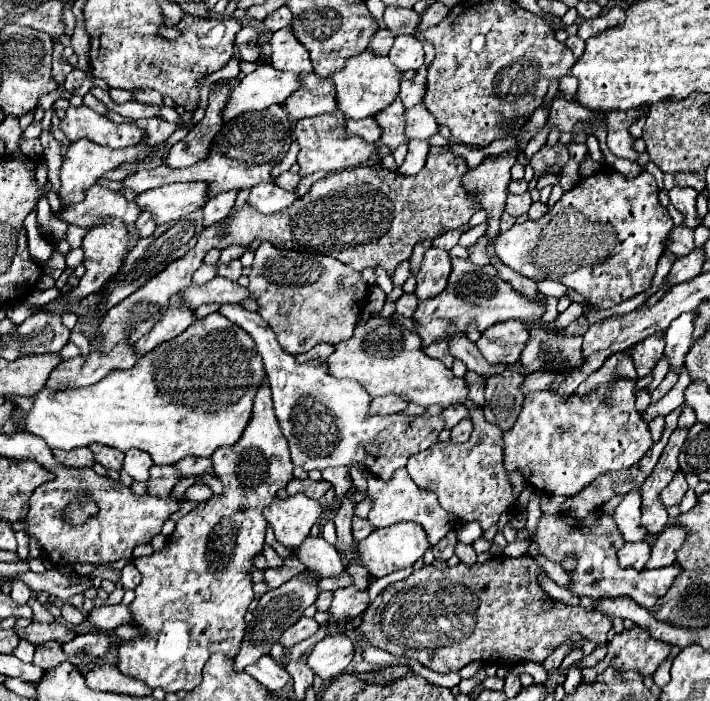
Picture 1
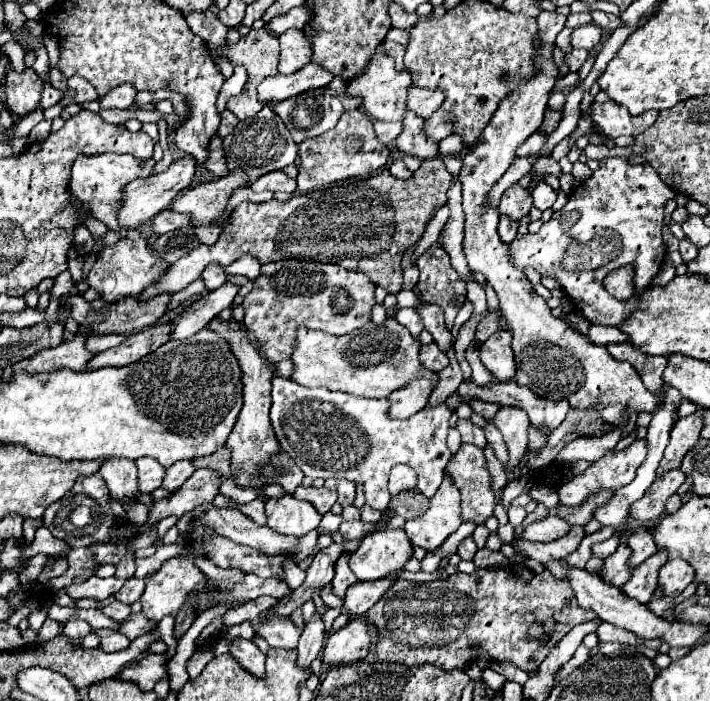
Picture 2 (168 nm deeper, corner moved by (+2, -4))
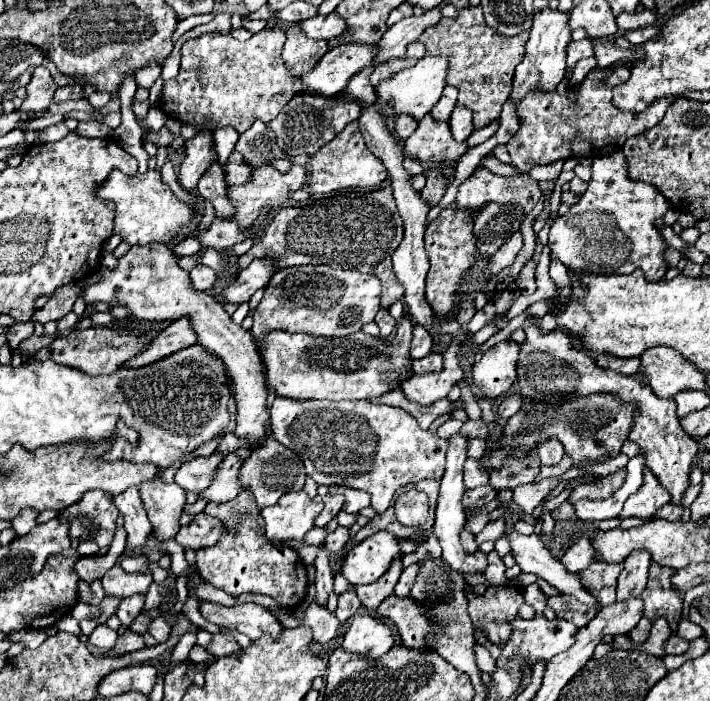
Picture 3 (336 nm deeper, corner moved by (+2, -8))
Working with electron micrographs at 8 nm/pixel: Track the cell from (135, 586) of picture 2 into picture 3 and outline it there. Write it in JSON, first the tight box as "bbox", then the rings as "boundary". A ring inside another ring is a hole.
{"bbox":[115,594,145,628],"boundary":[[[141,594],[127,596],[125,600],[121,600],[115,616],[121,620],[121,624],[125,628],[129,628],[129,624],[135,620],[135,616],[143,610],[143,604],[145,604],[145,596],[141,596]]]}

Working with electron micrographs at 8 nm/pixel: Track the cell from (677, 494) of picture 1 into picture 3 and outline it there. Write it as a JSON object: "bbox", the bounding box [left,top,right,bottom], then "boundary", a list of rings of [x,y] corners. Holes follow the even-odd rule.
{"bbox":[621,468,671,520],"boundary":[[[645,468],[643,486],[633,496],[629,496],[629,500],[625,502],[625,506],[621,510],[621,518],[627,518],[627,516],[635,516],[641,520],[653,518],[653,514],[661,506],[671,502],[671,496],[665,490],[667,488],[661,486],[657,476],[653,476],[653,472],[649,472],[649,468]]]}

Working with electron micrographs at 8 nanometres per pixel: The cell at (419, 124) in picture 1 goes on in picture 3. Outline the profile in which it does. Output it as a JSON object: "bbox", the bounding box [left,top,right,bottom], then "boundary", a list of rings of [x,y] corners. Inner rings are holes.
{"bbox":[449,108,473,142],"boundary":[[[455,108],[453,114],[451,114],[451,118],[449,118],[449,126],[451,126],[453,140],[463,142],[473,132],[471,112],[467,108]]]}

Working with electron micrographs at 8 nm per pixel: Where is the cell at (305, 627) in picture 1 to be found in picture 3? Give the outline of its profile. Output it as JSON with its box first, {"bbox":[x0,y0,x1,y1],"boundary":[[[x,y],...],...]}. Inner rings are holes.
{"bbox":[201,602,283,640],"boundary":[[[201,602],[201,614],[205,620],[215,622],[227,630],[239,630],[247,634],[251,640],[259,640],[263,634],[269,634],[277,640],[283,632],[283,626],[271,614],[271,610],[259,604],[241,604],[227,608],[213,602]]]}

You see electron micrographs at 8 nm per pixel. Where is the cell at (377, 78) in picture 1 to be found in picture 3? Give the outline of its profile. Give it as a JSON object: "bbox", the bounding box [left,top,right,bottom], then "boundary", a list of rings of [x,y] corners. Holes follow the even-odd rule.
{"bbox":[375,56,447,120],"boundary":[[[423,56],[415,66],[405,68],[385,80],[379,82],[379,86],[375,88],[375,96],[379,102],[379,112],[383,116],[401,116],[401,114],[409,114],[415,120],[421,120],[421,116],[425,116],[429,112],[429,108],[433,108],[433,104],[441,98],[443,88],[447,86],[445,80],[445,72],[447,72],[447,60],[445,56]]]}

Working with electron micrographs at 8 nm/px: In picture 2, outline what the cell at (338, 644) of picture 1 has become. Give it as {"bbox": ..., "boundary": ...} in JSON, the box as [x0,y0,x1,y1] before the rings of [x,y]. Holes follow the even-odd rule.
{"bbox":[321,616,373,666],"boundary":[[[359,616],[359,618],[351,618],[347,626],[343,626],[341,630],[333,632],[327,638],[321,658],[327,666],[347,664],[347,662],[363,660],[371,650],[373,650],[373,640],[369,626]]]}

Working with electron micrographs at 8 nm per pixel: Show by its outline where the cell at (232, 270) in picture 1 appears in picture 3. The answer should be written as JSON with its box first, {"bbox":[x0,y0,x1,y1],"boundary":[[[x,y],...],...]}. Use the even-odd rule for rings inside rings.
{"bbox":[191,266,217,292],"boundary":[[[195,266],[191,272],[191,282],[197,290],[203,290],[203,292],[213,292],[213,286],[217,282],[217,274],[213,268],[207,268],[207,266]]]}

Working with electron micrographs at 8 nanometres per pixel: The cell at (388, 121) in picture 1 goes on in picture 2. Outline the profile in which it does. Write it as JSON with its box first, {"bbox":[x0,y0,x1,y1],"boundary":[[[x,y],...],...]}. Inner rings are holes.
{"bbox":[395,112,439,160],"boundary":[[[407,112],[405,120],[405,130],[403,134],[395,140],[397,150],[417,156],[421,160],[425,158],[433,158],[439,154],[439,142],[437,140],[429,140],[429,136],[425,136],[425,120],[419,118],[415,112]]]}

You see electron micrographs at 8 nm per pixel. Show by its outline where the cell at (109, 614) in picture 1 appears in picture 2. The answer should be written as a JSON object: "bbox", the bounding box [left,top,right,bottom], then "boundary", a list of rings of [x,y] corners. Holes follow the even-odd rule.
{"bbox":[121,614,157,640],"boundary":[[[131,614],[129,620],[121,622],[121,632],[129,638],[129,640],[135,640],[137,636],[143,636],[151,630],[155,630],[157,624],[153,624],[153,620],[149,620],[145,614]]]}

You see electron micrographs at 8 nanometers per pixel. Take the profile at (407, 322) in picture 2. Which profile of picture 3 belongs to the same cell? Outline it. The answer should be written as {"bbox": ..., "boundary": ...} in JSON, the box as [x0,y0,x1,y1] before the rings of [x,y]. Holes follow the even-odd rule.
{"bbox":[411,324,433,358],"boundary":[[[415,324],[415,326],[413,326],[411,356],[413,356],[413,358],[421,358],[421,356],[427,356],[427,354],[431,352],[431,344],[433,344],[433,338],[431,338],[431,334],[429,334],[429,332],[427,332],[423,326]]]}

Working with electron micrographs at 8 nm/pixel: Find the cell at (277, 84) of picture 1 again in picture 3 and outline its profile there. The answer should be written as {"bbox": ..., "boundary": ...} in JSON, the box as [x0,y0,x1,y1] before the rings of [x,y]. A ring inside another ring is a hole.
{"bbox":[299,44,375,96],"boundary":[[[341,44],[329,50],[307,74],[299,76],[307,92],[335,96],[345,90],[347,80],[371,64],[375,46]]]}

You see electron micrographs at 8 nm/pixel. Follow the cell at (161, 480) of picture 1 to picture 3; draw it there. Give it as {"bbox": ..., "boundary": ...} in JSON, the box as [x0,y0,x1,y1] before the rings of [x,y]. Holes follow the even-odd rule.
{"bbox":[175,454,223,494],"boundary":[[[211,454],[207,458],[199,456],[199,458],[193,458],[189,462],[185,462],[177,474],[175,474],[175,482],[187,490],[187,492],[195,492],[199,494],[201,490],[205,490],[213,478],[213,472],[217,468],[217,464],[223,460],[223,456],[219,454]]]}

